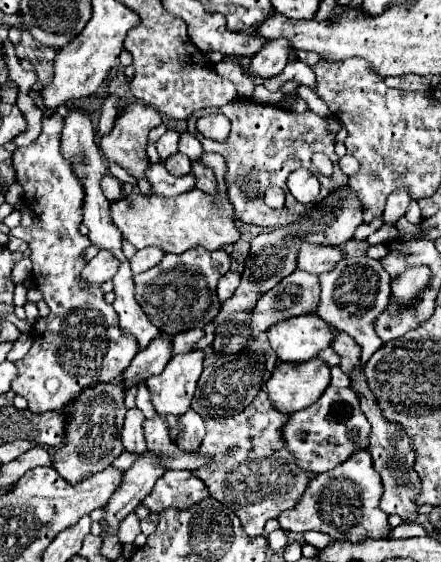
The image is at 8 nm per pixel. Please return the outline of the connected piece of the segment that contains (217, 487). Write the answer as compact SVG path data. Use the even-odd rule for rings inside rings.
M262 390L240 414L204 420L206 436L198 452L214 456L214 462L194 470L194 474L206 484L214 500L238 514L242 528L250 536L262 536L266 520L294 508L310 482L310 474L296 466L294 456L284 446L280 430L286 420L288 416L274 410Z

